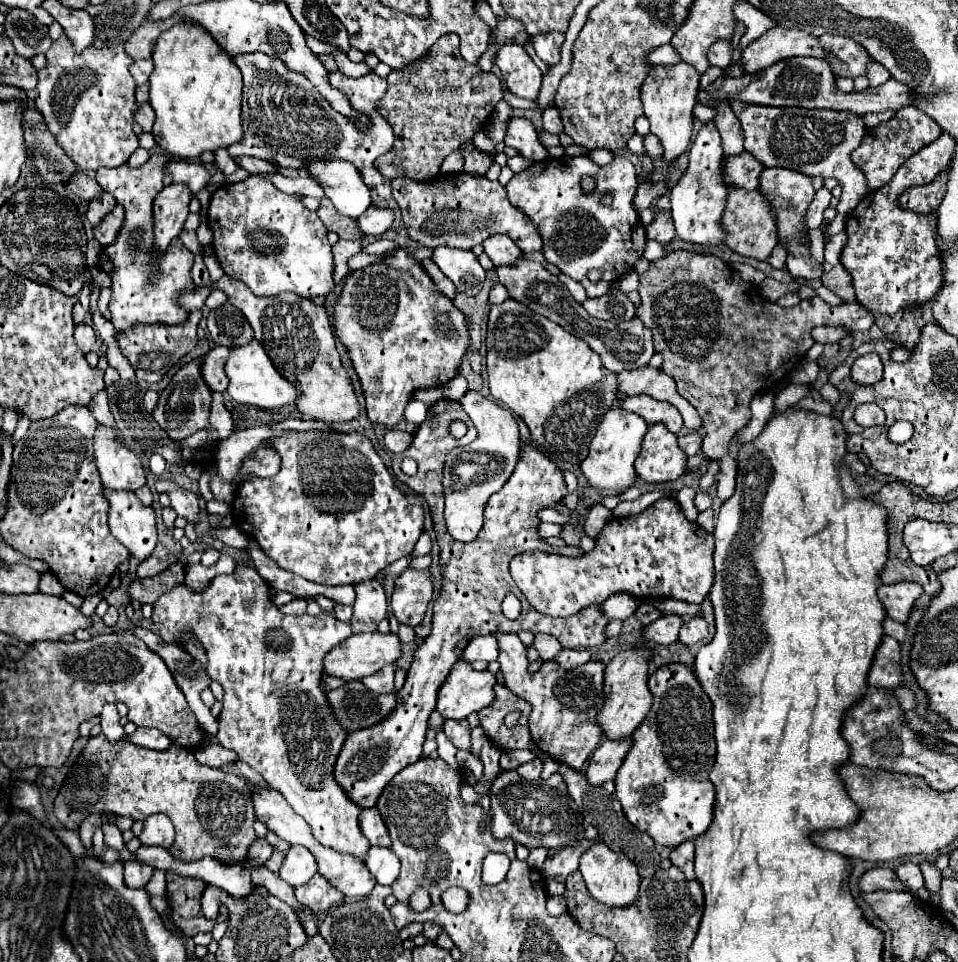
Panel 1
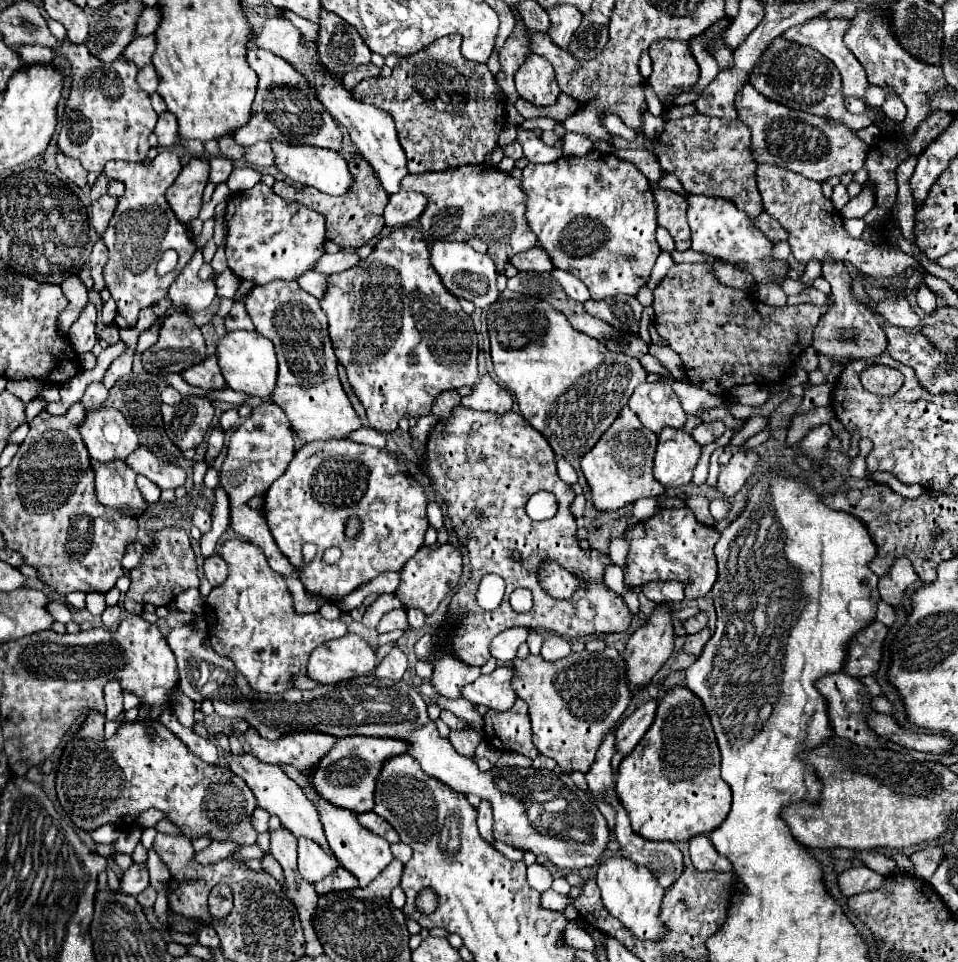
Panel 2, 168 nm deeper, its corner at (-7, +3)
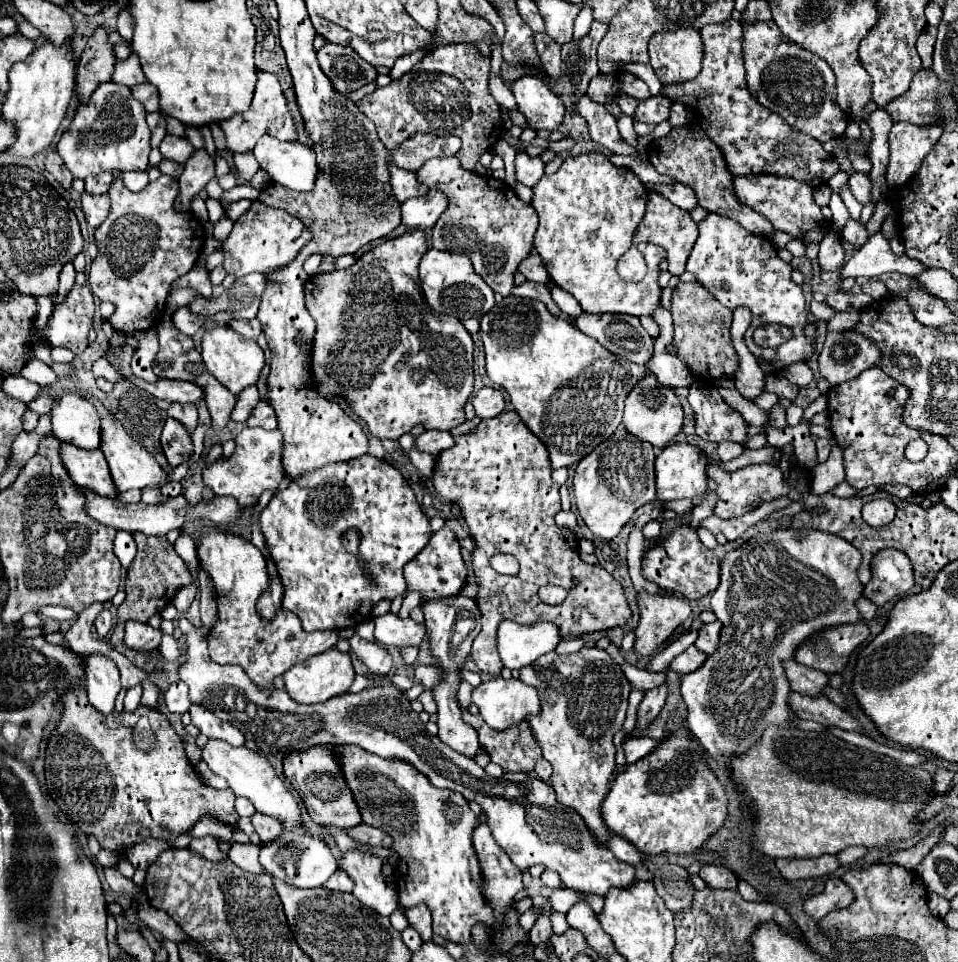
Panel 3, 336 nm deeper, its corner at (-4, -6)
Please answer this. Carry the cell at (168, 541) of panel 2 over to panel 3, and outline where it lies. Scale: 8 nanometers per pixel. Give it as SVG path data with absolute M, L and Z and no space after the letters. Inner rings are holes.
M141 532L133 534L133 538L135 538L139 550L137 550L137 556L135 556L133 564L127 570L127 582L125 582L127 598L117 610L118 622L111 636L111 644L113 646L123 643L127 620L147 622L149 616L153 616L153 614L161 612L165 606L169 606L171 600L175 598L175 594L183 586L189 586L193 582L191 570L187 568L185 560L175 552L173 544L167 538L163 538L163 536L145 536Z

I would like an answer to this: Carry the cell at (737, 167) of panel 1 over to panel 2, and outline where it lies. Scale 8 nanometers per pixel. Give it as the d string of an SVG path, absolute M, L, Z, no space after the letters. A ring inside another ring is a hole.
M694 113L690 117L666 121L664 131L654 139L654 153L662 169L676 175L688 193L728 199L750 219L762 213L762 197L754 183L756 163L750 155L750 131L740 119Z

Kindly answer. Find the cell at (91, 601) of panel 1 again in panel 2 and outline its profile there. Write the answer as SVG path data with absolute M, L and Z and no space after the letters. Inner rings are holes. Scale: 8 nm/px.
M50 601L50 603L46 605L46 609L48 609L48 613L52 615L52 619L56 619L56 621L60 621L60 623L72 621L72 613L70 613L70 609L68 609L68 605L66 605L64 601Z

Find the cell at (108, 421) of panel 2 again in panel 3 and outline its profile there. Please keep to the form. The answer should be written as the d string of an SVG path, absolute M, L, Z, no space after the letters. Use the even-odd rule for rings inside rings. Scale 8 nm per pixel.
M65 392L57 398L53 410L53 434L67 444L75 444L83 450L97 450L101 440L101 424L95 406L75 394Z

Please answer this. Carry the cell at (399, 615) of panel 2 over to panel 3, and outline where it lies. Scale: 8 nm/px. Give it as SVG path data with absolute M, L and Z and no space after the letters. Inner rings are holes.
M393 612L375 618L375 638L383 646L419 646L425 636L425 626L411 618L401 620Z

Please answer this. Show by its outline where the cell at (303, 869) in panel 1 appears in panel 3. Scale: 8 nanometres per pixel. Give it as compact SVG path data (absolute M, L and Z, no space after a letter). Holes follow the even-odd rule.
M283 832L279 840L261 844L261 866L267 872L271 872L275 878L295 888L319 888L337 872L337 860L329 852L327 844L319 838L305 836L301 832L295 832L295 834Z

